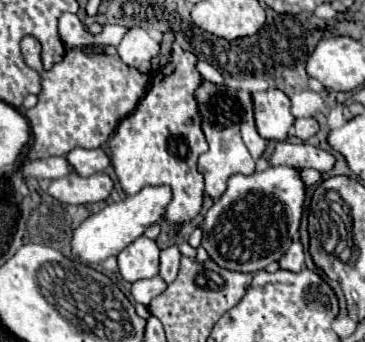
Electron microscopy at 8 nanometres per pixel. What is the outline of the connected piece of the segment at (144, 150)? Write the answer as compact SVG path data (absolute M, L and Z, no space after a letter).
M190 51L172 53L170 61L152 75L146 95L140 99L138 107L126 115L108 147L112 153L112 165L120 179L122 189L128 195L138 193L148 185L170 185L172 203L164 215L166 221L184 223L198 215L202 207L204 177L198 171L198 157L208 149L202 131L202 113L196 99L196 89L202 85L204 77L196 69L198 57Z

